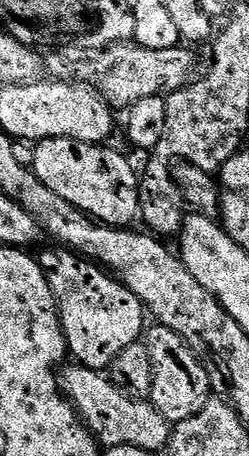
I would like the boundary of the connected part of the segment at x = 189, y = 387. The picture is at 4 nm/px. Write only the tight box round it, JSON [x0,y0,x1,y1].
[146,327,214,426]

